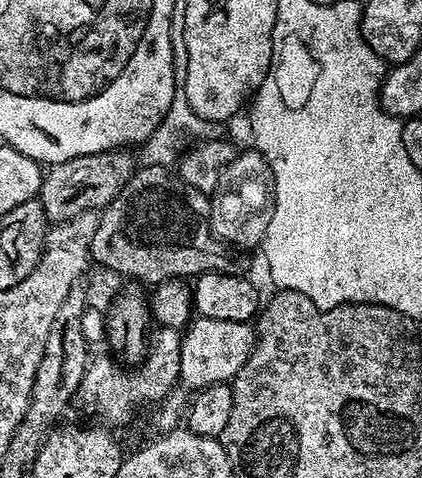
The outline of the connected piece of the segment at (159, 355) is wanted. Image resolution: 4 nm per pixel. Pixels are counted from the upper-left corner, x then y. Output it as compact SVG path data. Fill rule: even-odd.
M160 327L155 331L148 341L147 354L137 367L119 370L115 364L117 362L110 355L96 359L94 357L87 365L76 399L82 401L87 409L96 411L110 427L125 425L138 406L145 402L157 404L164 401L170 395L169 389L178 381L179 363L175 360L175 335L180 333L180 329Z

